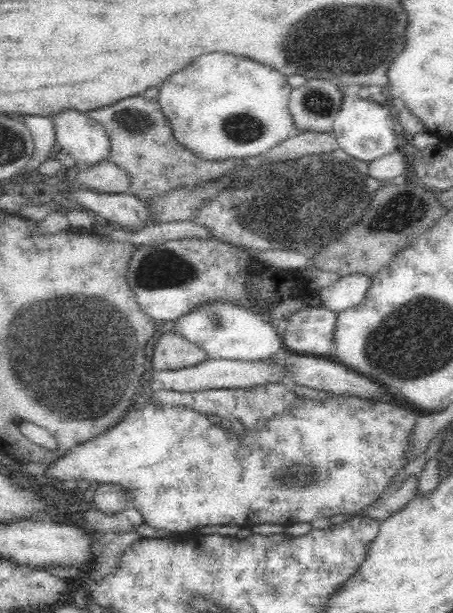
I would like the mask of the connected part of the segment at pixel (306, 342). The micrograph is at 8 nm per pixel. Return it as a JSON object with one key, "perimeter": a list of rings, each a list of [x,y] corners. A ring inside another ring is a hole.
{"perimeter":[[[322,304],[305,307],[286,327],[285,352],[333,358],[337,355],[337,321],[339,312]]]}

